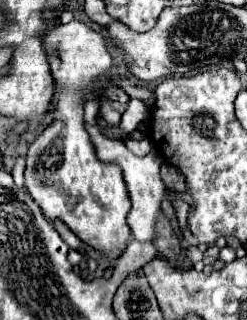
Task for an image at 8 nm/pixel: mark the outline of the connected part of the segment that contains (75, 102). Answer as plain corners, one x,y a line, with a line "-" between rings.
73,19
69,25
57,27
57,31
49,35
49,43
55,49
51,73
59,85
59,99
53,111
53,123
47,125
29,145
25,185
47,219
61,219
83,243
105,255
97,269
97,273
103,275
129,241
131,231
127,225
127,213
131,209
131,199
127,195
121,167
97,157
83,121
83,105
85,93
89,93
111,71
113,61
105,39
91,29
87,21

